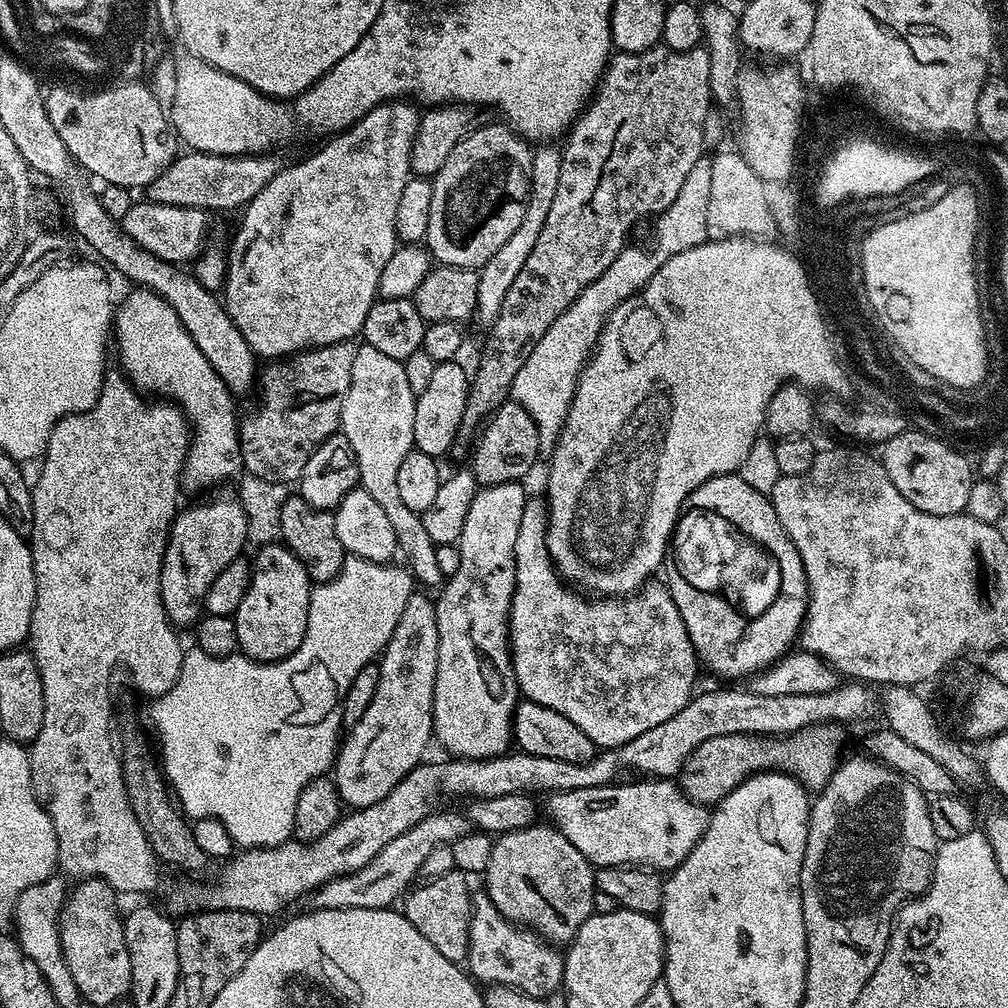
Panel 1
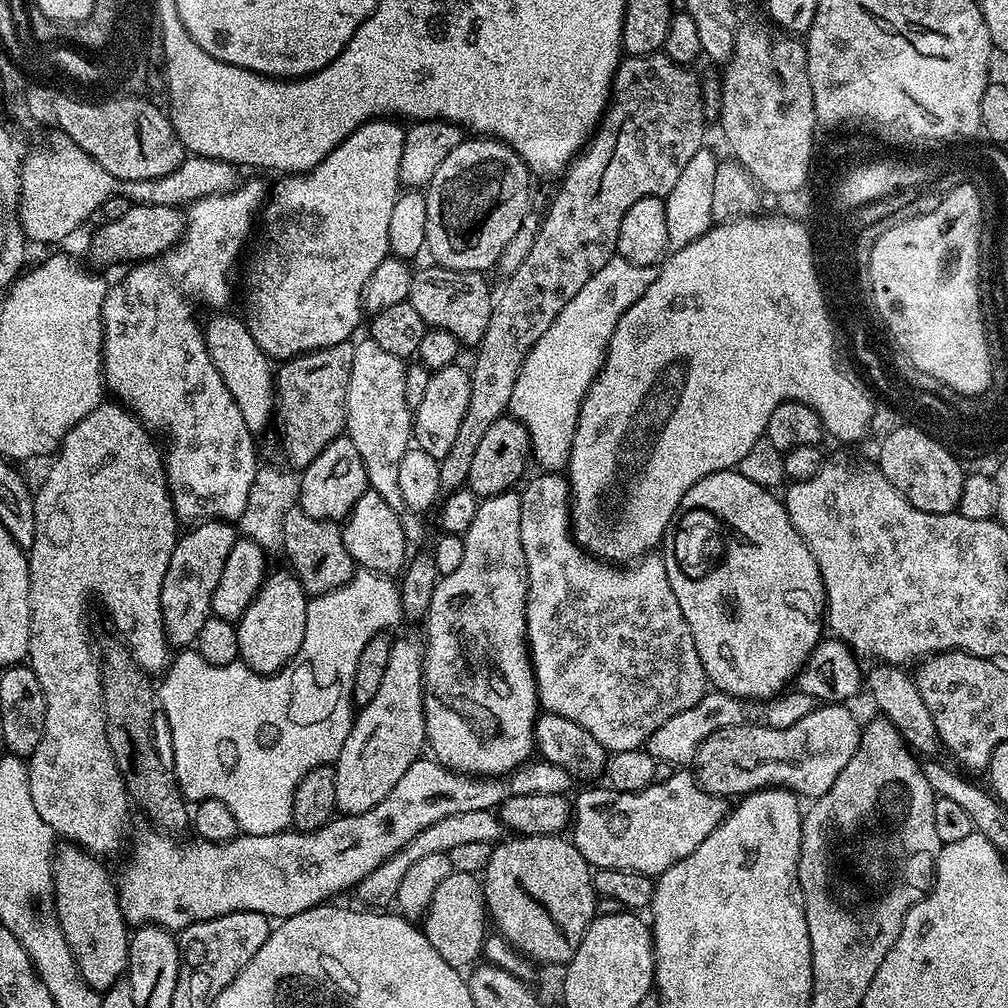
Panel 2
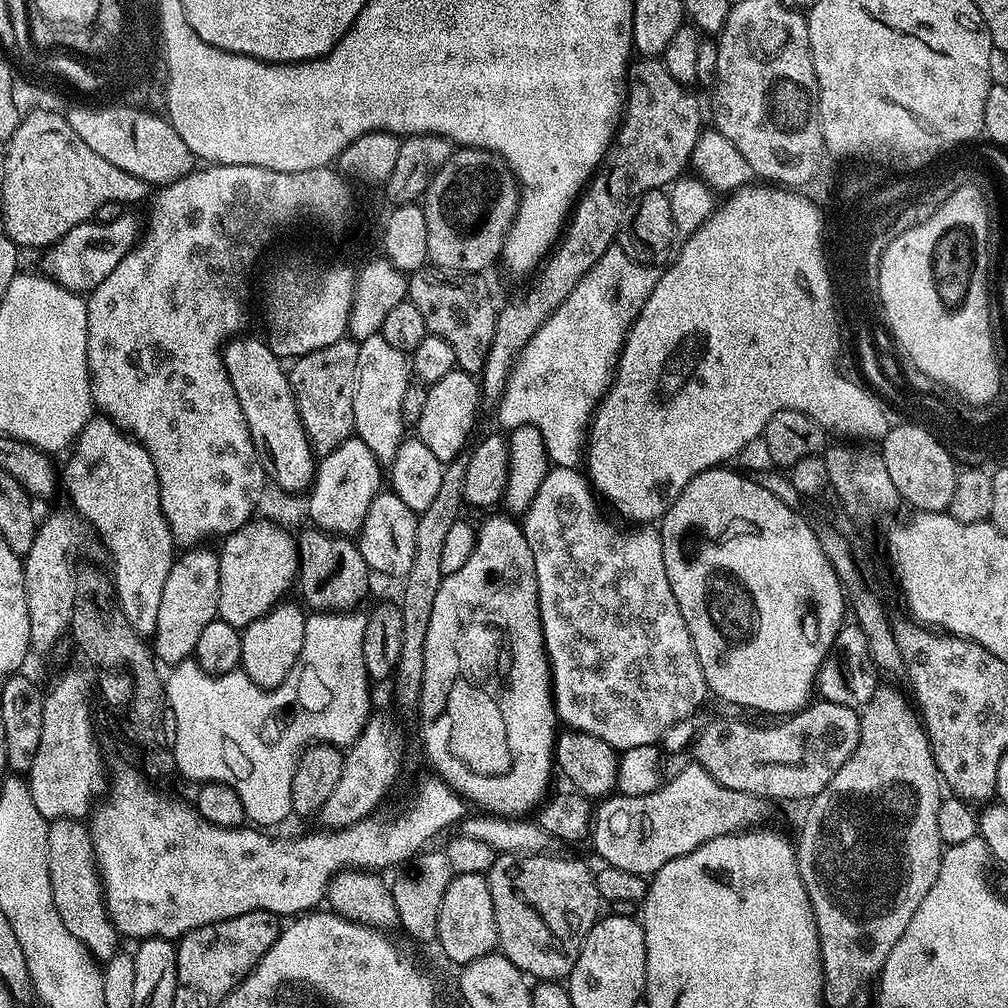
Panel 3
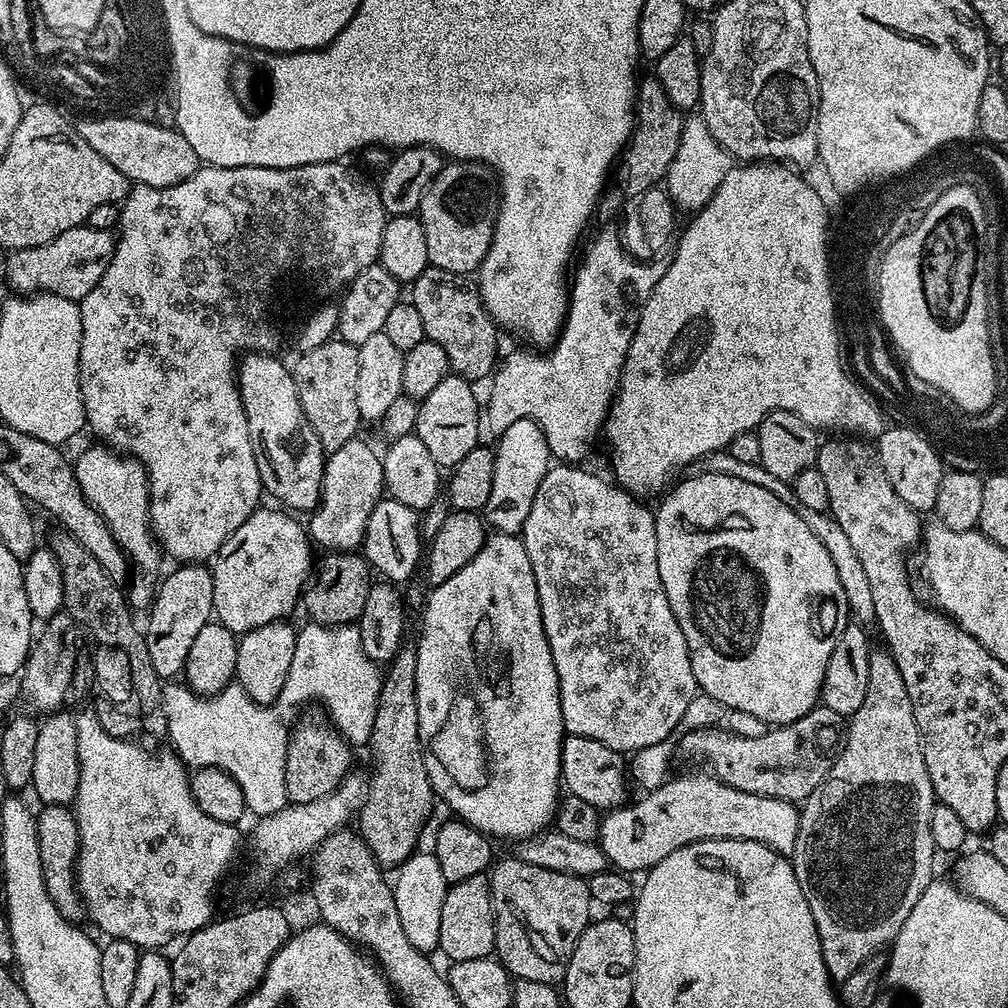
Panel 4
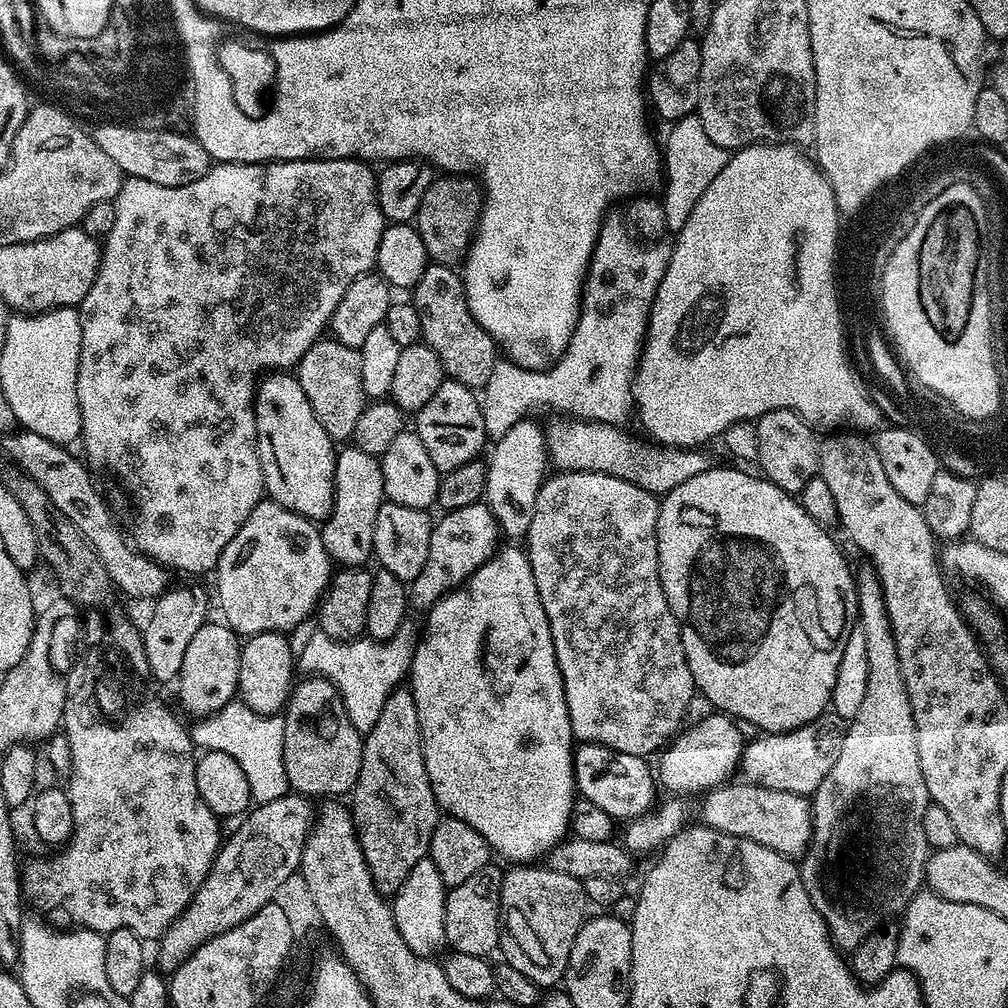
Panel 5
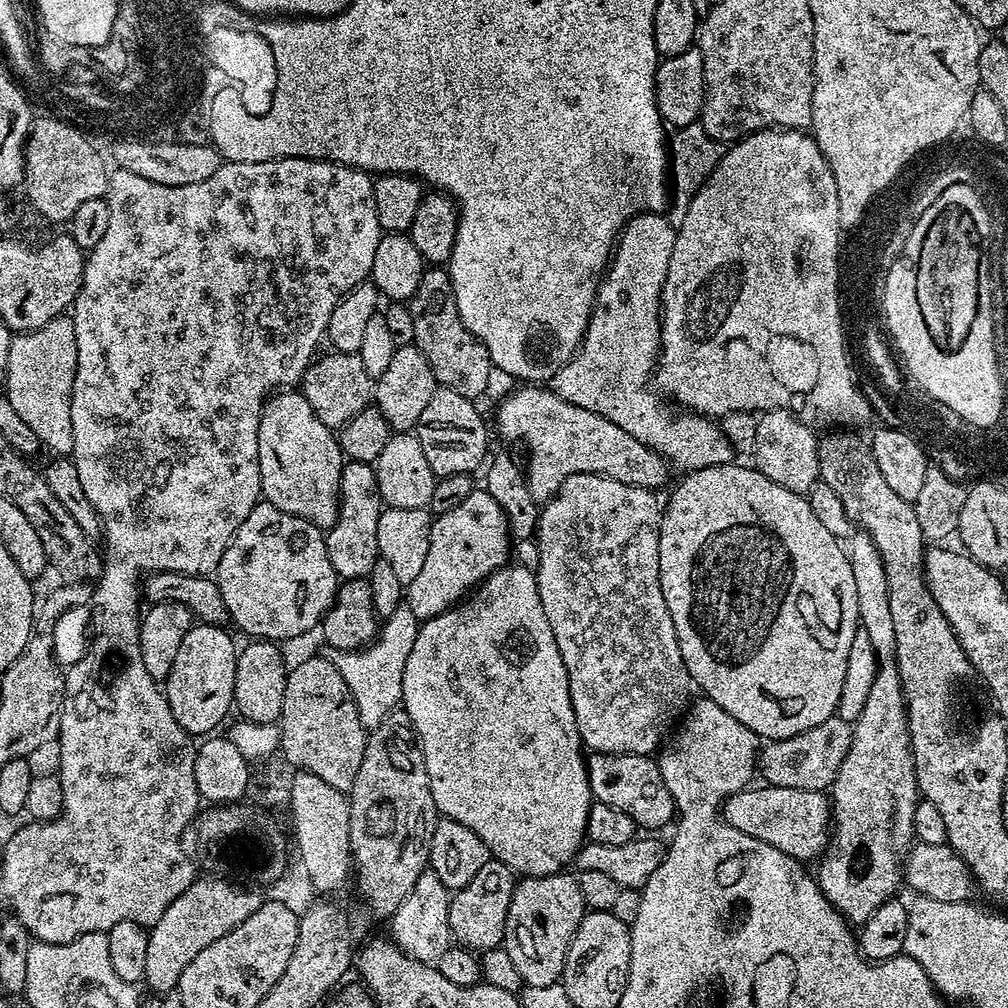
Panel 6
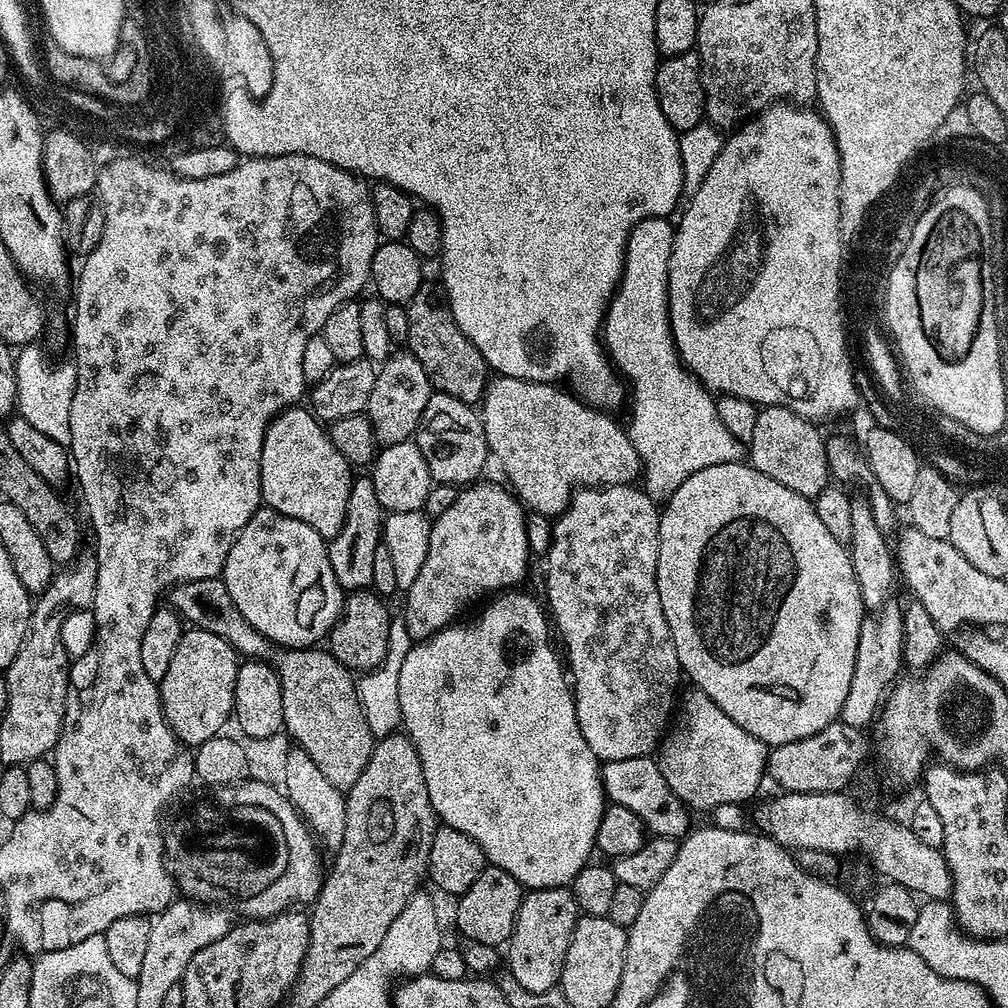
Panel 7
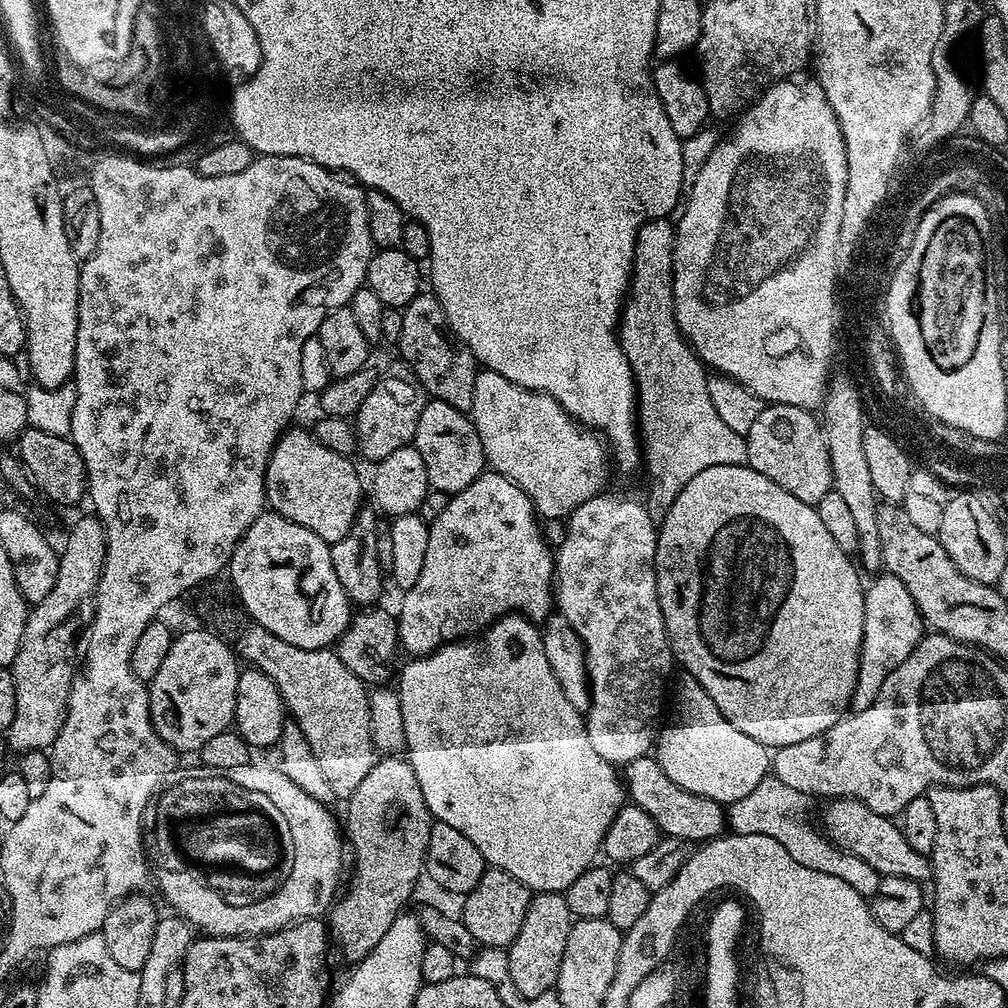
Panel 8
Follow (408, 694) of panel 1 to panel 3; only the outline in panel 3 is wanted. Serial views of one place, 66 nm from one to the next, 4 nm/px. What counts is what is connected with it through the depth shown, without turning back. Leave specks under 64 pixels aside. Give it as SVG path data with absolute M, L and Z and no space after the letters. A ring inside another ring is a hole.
M386 713L369 715L358 738L349 744L344 752L342 774L330 790L326 802L322 802L318 813L319 827L324 830L345 828L354 822L373 815L380 804L380 799L387 792L396 776L396 767L400 764L400 736Z

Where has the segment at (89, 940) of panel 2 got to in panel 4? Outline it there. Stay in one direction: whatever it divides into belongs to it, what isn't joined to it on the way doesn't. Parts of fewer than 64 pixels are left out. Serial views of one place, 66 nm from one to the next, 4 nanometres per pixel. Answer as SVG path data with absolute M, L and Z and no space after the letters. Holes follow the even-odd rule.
M46 804L39 810L41 812L38 812L36 816L38 854L42 858L44 881L46 890L50 894L50 902L54 902L54 906L58 906L58 914L62 914L62 918L73 922L80 922L80 919L83 921L86 916L86 905L80 899L80 888L76 884L76 859L80 853L80 831L76 825L76 813L71 807L62 804Z

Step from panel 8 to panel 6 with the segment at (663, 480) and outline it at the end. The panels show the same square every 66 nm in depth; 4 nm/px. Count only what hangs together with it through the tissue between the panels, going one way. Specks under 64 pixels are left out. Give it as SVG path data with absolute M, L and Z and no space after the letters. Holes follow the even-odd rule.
M640 212L628 220L614 245L608 267L600 277L600 288L596 292L584 341L580 349L552 375L550 387L566 398L566 402L574 402L574 406L582 406L582 410L594 410L594 414L602 414L602 418L614 422L614 426L622 426L626 434L650 446L650 450L667 460L675 471L677 468L680 474L687 474L733 463L732 448L740 456L751 457L756 450L757 417L750 412L731 412L719 417L717 423L699 412L677 410L653 388L656 362L660 359L660 299L670 270L670 254L674 254L676 230L669 217L658 212Z

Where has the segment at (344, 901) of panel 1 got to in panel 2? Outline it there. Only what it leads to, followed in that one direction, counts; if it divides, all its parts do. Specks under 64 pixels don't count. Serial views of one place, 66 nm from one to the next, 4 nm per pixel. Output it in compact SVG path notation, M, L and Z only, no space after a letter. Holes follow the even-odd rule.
M469 810L462 814L450 814L446 818L438 818L438 822L434 822L432 826L426 826L422 834L414 834L414 838L410 838L410 842L406 842L406 846L402 846L398 854L386 858L386 862L382 862L378 870L366 874L366 878L362 878L356 885L354 895L361 900L359 903L364 906L391 905L398 894L398 886L402 886L402 878L410 870L410 866L414 866L414 862L419 862L421 858L426 858L430 854L448 853L454 850L454 846L465 842L486 842L495 845L505 835L505 832L504 824L495 811Z

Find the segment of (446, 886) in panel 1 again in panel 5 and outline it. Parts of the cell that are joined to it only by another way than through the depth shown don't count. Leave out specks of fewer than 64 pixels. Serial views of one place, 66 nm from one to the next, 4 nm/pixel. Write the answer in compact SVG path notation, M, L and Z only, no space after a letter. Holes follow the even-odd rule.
M489 862L486 866L482 866L482 870L478 870L478 874L473 874L472 877L466 878L466 882L462 882L458 886L448 888L448 897L446 898L446 945L451 951L461 952L462 954L474 954L485 958L491 957L491 952L494 953L500 947L501 936L501 912L500 912L500 891L502 890L503 878L505 869L499 863Z

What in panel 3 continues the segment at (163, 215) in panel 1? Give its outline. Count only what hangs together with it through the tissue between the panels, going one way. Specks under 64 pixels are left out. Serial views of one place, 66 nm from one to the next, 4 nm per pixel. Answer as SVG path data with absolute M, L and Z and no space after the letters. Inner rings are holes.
M125 214L117 218L114 222L89 222L74 226L67 234L51 245L43 253L43 271L57 280L62 287L68 288L71 292L81 294L91 293L105 278L126 258L126 254L138 243L138 237L142 232L142 220L131 214Z

